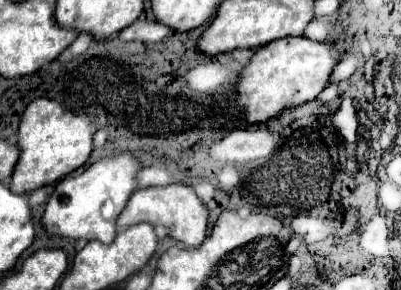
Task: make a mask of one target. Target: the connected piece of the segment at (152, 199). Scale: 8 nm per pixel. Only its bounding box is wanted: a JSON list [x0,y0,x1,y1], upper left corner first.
[118,184,208,248]

